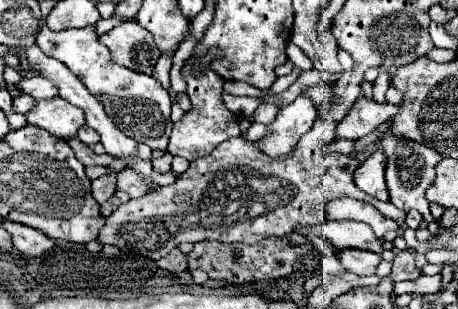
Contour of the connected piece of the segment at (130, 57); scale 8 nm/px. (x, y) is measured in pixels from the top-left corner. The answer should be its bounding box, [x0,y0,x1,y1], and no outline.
[100,21,160,75]

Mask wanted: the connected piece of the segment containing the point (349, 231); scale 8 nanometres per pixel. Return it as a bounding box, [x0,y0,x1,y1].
[298,221,382,253]

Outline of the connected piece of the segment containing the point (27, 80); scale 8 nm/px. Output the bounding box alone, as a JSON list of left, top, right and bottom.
[20,77,58,99]

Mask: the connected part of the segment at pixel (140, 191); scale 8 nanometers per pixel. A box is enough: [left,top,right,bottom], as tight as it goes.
[116,169,148,199]

